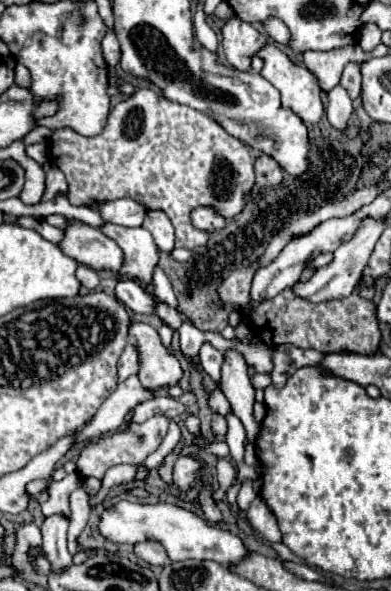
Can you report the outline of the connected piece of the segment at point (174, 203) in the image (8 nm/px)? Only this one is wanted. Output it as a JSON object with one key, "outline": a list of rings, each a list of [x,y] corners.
{"outline":[[[141,88],[127,100],[115,104],[105,128],[93,138],[81,136],[71,128],[53,130],[49,158],[67,178],[71,204],[87,206],[87,198],[135,198],[147,210],[163,210],[175,228],[175,248],[189,250],[205,246],[211,236],[211,232],[193,228],[191,212],[199,206],[209,206],[225,220],[231,220],[243,210],[245,196],[251,194],[255,184],[253,158],[243,142],[227,134],[213,118],[199,114],[189,106],[169,102],[151,88]]]}

